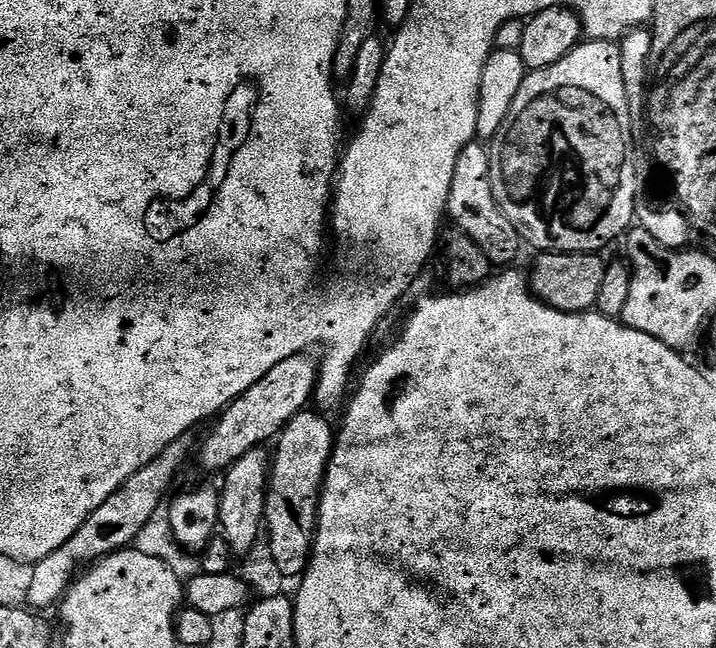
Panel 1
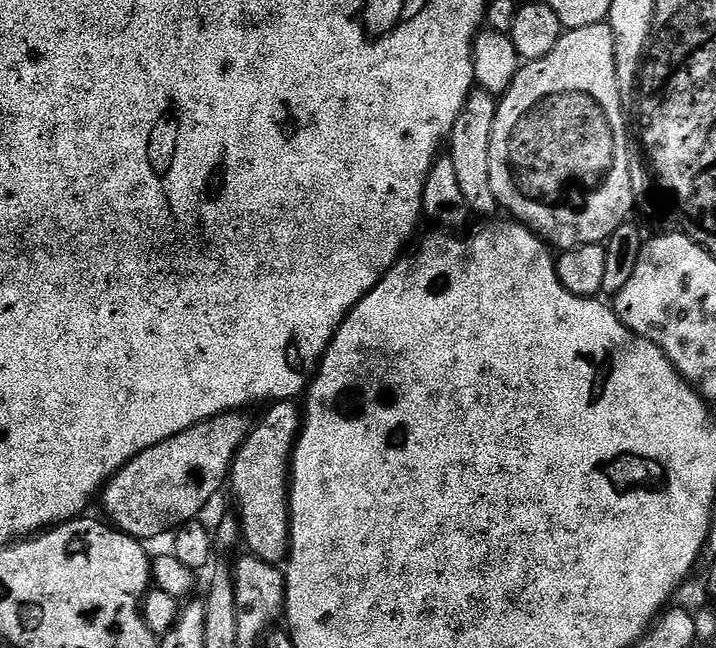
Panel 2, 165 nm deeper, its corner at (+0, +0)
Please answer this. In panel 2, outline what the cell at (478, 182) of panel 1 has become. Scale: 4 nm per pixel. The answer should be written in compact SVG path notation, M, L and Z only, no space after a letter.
M476 90L464 103L458 122L454 122L450 137L450 155L454 162L454 171L458 174L458 187L462 198L473 213L488 216L497 211L498 205L490 190L490 134L496 117L497 99L486 91Z

